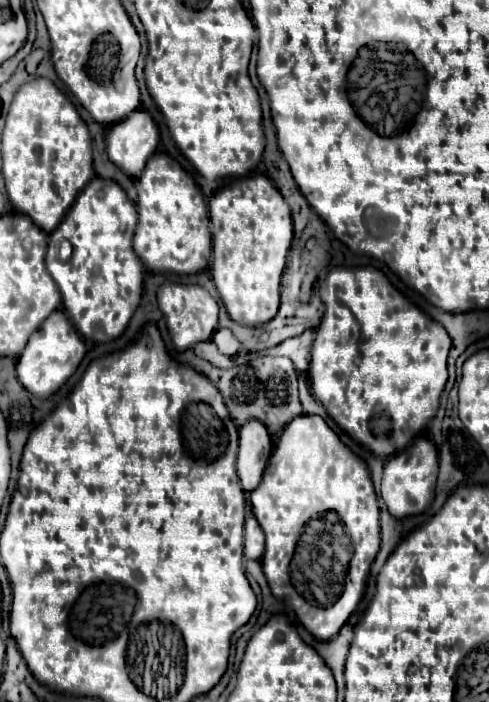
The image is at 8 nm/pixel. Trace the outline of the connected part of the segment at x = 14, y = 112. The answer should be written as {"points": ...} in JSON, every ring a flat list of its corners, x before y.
{"points":[[38,76,18,88,2,132,2,162,2,174,8,186,10,202,18,212,28,214,46,234,50,234,62,222,76,196,94,178,92,140,88,126,78,116,74,104,52,84,52,80]]}

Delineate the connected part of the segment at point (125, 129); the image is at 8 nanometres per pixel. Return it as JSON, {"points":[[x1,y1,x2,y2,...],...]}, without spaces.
{"points":[[134,110,108,132,108,156,128,176,140,176,146,160,156,151,159,131,146,110]]}

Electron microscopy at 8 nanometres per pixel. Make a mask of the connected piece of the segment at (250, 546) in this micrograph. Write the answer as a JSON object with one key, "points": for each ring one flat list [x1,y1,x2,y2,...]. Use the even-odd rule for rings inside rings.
{"points":[[248,516,244,522,244,556,260,560,264,554,264,532,254,516]]}

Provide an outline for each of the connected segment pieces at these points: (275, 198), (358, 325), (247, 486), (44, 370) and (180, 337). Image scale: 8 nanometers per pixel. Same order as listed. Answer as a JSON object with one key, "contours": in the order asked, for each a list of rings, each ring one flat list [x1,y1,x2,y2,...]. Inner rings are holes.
{"contours":[[[256,174,234,180,208,198,212,230,212,278,230,318,244,326,270,322,280,304,280,278,294,240,290,206,270,182]],[[333,268,320,286,320,296,326,304,326,312,312,346,312,394,344,432,370,448,376,456,388,458,404,450,414,434,436,416,438,400,448,380,446,358,452,340,440,322,432,320,422,310,418,312,376,268]],[[248,420,240,428,238,450,238,478,246,492,252,492,262,478,264,466,272,454,272,440,266,426,260,420]],[[56,310,44,320,40,330,32,334,22,356,18,358,18,380,26,390,32,390,32,394,36,394,38,398,48,398,74,374,84,354,86,354,86,346,80,334,68,322,64,312]],[[174,282,162,284,158,288,158,306,166,316,168,332,178,352,184,352,188,348,194,348,194,344,208,340,218,326,216,300,202,286,196,286,196,284,174,284]]]}

